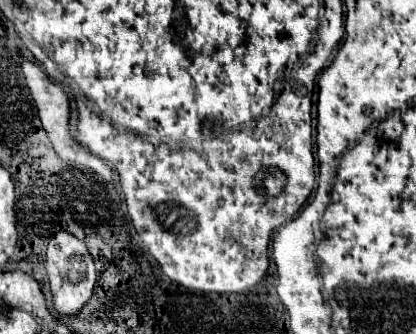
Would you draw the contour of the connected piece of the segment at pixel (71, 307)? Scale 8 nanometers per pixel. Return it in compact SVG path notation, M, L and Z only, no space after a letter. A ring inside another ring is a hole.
M61 230L57 232L51 240L49 240L49 250L47 250L47 274L49 274L49 284L53 290L53 298L55 298L55 306L59 310L59 314L67 314L67 316L75 316L79 314L79 310L85 306L85 302L91 298L93 294L93 286L95 286L95 262L93 256L89 254L87 246L83 240L75 238L73 234Z

